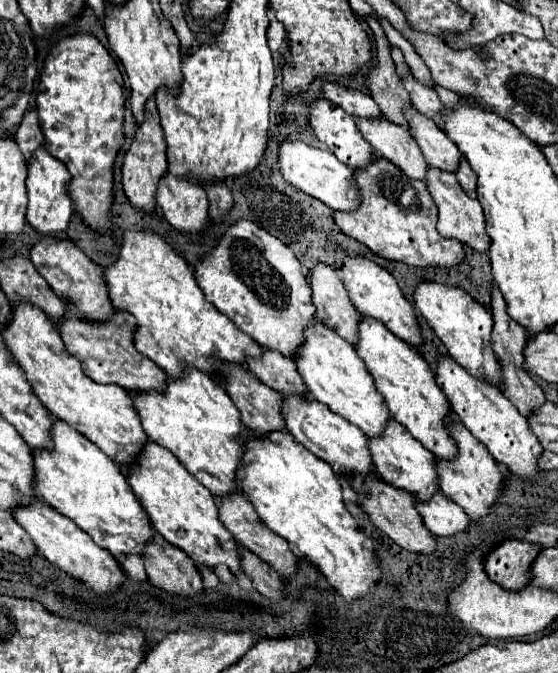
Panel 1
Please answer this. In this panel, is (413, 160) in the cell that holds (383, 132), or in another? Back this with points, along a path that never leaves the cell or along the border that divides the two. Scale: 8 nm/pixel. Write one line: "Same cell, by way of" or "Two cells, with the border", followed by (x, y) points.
Same cell, by way of (402, 153), (405, 163)

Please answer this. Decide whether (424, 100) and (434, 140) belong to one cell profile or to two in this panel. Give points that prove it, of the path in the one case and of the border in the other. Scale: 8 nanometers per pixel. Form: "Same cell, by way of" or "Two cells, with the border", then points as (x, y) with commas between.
Two cells, with the border (412, 106), (436, 123), (438, 129), (445, 132)

